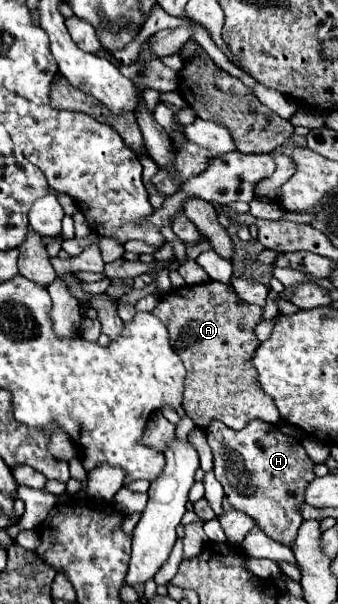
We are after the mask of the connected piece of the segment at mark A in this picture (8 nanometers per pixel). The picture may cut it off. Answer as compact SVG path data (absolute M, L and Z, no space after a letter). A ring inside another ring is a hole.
M209 281L171 289L159 297L153 315L159 315L171 327L171 343L187 369L183 409L197 427L205 429L213 419L223 421L231 429L243 429L251 419L279 423L277 407L255 383L255 369L249 363L261 345L255 327L261 323L263 307L243 301L227 283ZM221 407L227 407L229 413L221 413Z

